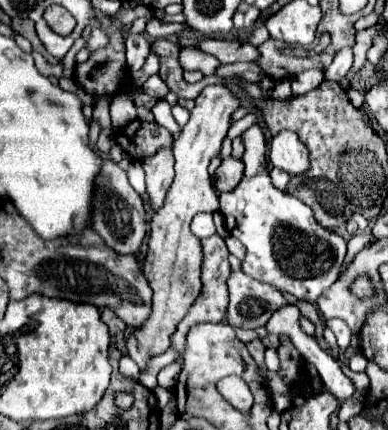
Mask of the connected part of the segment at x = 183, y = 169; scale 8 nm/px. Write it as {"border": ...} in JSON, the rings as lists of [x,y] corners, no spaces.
{"border":[[[210,85],[198,97],[196,105],[190,111],[190,121],[182,129],[180,137],[174,141],[172,153],[176,159],[176,177],[166,195],[164,207],[152,217],[148,253],[144,259],[144,277],[150,283],[154,297],[152,297],[152,315],[142,325],[142,329],[134,331],[132,337],[126,341],[128,355],[140,365],[146,367],[146,361],[152,355],[164,353],[170,347],[170,335],[174,333],[176,325],[186,317],[188,309],[200,295],[200,267],[202,267],[202,243],[190,231],[190,223],[198,213],[214,213],[218,211],[218,193],[212,187],[208,165],[212,157],[220,155],[222,139],[230,127],[230,115],[238,109],[238,101],[228,87]]]}

